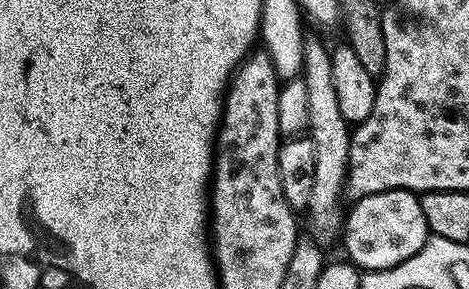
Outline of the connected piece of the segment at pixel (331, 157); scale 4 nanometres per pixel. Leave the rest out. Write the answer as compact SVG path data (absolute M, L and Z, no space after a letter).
M312 39L304 42L304 68L302 79L306 83L306 96L310 102L310 123L307 136L314 143L314 191L310 191L310 203L306 210L307 216L312 216L312 225L316 232L328 237L331 233L339 234L342 229L342 209L340 213L340 196L346 193L348 180L348 156L350 155L350 122L342 119L342 111L338 107L338 91L334 91L334 71L332 70L332 55L329 46Z

